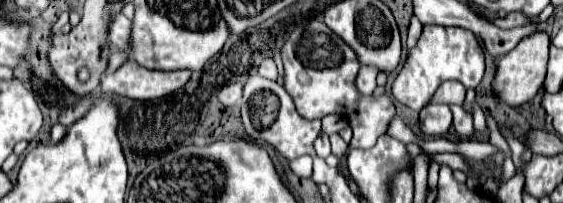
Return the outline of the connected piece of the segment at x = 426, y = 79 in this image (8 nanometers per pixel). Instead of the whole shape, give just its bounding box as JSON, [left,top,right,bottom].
[391,25,485,112]

